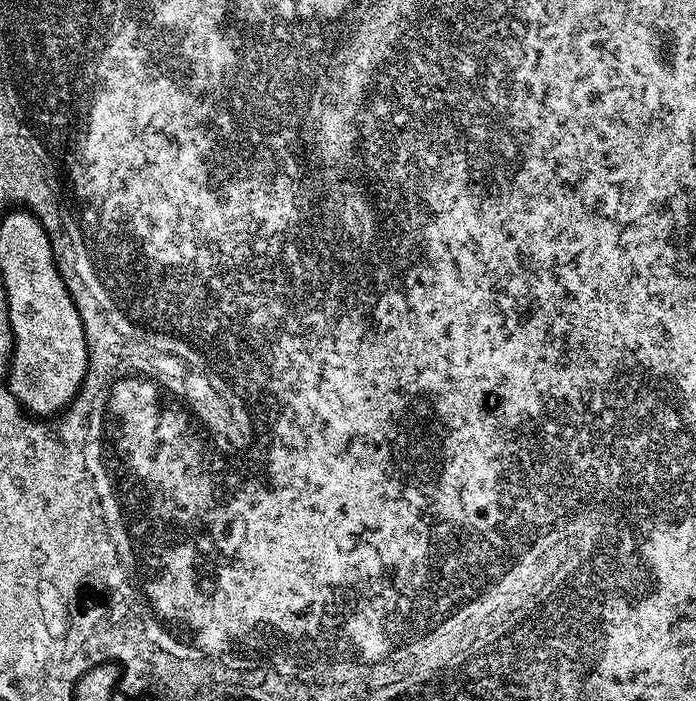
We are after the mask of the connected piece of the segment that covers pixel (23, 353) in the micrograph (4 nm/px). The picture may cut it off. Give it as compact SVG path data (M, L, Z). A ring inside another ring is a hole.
M14 344L10 387L33 417L48 418L63 413L80 395L87 373L88 344Z

